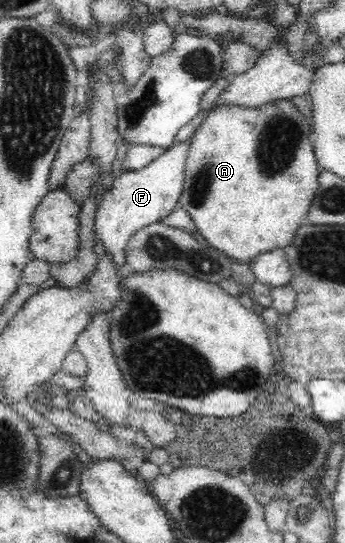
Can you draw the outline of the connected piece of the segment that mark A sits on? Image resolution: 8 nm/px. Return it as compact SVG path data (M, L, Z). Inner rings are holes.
M289 99L281 100L277 104L269 104L263 108L248 110L247 108L217 108L211 115L203 120L203 123L195 130L195 138L191 142L186 158L186 169L184 176L183 194L179 200L179 206L187 212L195 230L217 251L223 253L229 260L250 266L253 259L260 254L274 251L275 249L285 250L295 238L299 227L305 222L305 217L309 214L318 183L318 164L315 162L315 155L312 149L311 124L308 124L292 106Z

